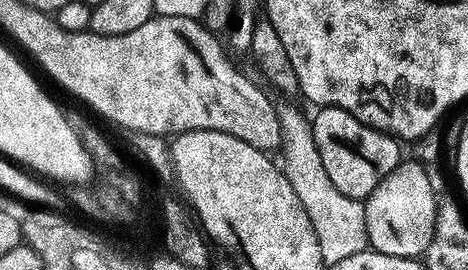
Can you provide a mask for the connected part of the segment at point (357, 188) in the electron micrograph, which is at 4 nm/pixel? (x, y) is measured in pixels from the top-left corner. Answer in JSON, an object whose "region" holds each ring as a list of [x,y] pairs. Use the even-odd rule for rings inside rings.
{"region":[[[321,108],[316,115],[316,145],[320,149],[322,163],[325,164],[334,186],[352,200],[367,201],[382,180],[376,163],[376,136],[381,131],[364,125],[344,110]]]}

